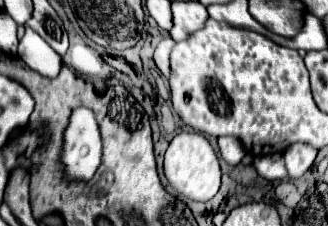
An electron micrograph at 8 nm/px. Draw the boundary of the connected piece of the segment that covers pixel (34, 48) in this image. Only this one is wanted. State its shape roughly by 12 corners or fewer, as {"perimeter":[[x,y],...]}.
{"perimeter":[[30,26],[18,56],[46,78],[58,76],[62,56]]}

